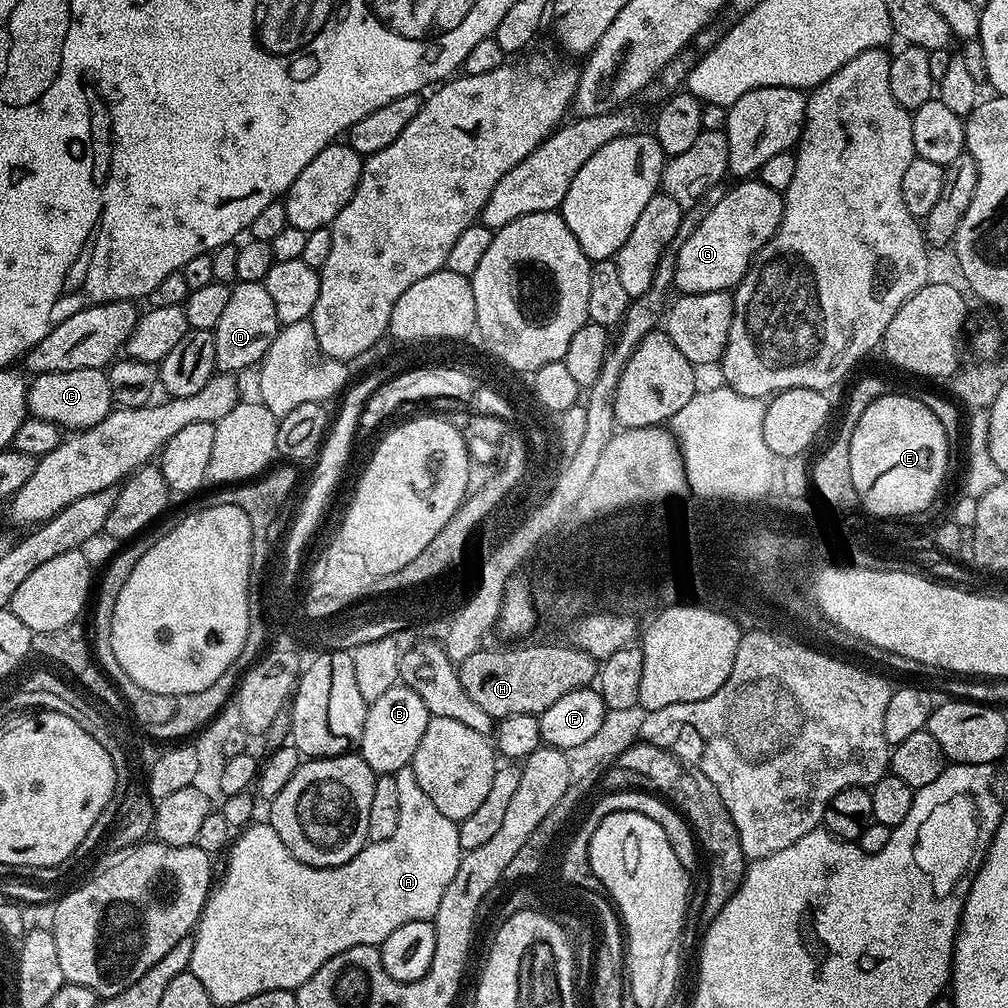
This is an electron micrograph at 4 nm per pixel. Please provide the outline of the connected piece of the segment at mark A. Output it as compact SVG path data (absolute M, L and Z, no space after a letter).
M411 767L398 770L394 775L398 786L398 810L400 811L398 830L394 830L394 834L390 834L390 838L386 838L382 842L365 844L357 856L350 858L350 862L337 868L315 868L298 862L298 858L294 858L294 854L290 854L290 850L286 850L286 846L282 846L282 838L278 838L276 831L267 822L261 822L261 824L253 822L233 839L226 852L228 865L224 868L224 877L221 880L219 877L218 883L209 891L208 901L204 903L204 909L200 912L200 919L197 920L194 935L191 937L192 966L190 970L194 974L194 978L198 978L198 982L202 982L202 986L206 986L206 994L210 994L213 1005L231 1006L234 1002L246 1002L246 998L254 998L254 994L262 994L279 988L295 990L305 984L327 960L334 958L334 954L342 954L342 950L350 950L359 944L378 946L390 934L394 934L394 930L398 930L398 926L411 920L435 917L438 906L442 902L442 894L446 894L446 890L450 886L450 878L454 878L460 865L462 849L458 842L458 824L457 821L443 816L434 806L434 802L430 802L430 798L426 798L426 794L422 794L422 786L418 786L418 778L414 778Z

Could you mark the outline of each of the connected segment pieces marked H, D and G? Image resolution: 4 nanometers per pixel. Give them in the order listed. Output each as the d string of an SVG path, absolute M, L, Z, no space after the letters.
M524 642L521 648L508 648L505 652L499 652L496 648L488 648L488 646L481 647L480 651L470 654L470 658L466 658L458 665L459 676L462 684L462 690L470 697L475 705L480 706L486 714L493 718L503 718L506 716L513 716L514 714L530 714L534 717L539 717L541 712L546 710L546 706L550 706L554 702L558 702L558 698L562 698L562 694L570 694L570 690L575 688L589 687L595 681L596 673L598 671L598 661L590 654L583 652L580 648L569 647L567 643L559 642L560 644L528 644L532 642Z
M241 280L233 283L231 290L230 299L222 310L222 318L218 318L218 326L211 331L216 370L220 374L241 374L251 364L252 367L259 365L282 327L278 310L274 308L274 298L270 298L270 290L266 290L263 282Z
M744 178L729 187L722 202L714 206L701 224L678 244L674 255L676 269L672 279L675 291L683 294L727 292L735 289L752 259L776 232L782 218L784 197L759 178Z

